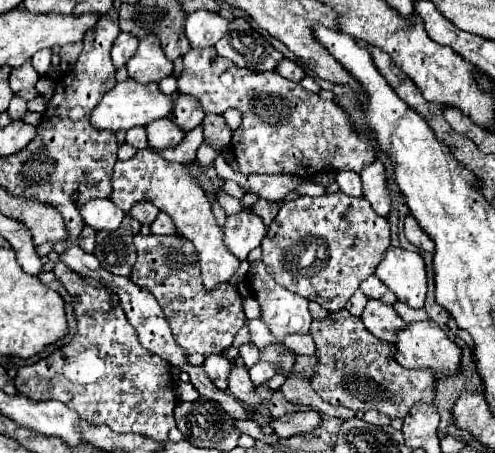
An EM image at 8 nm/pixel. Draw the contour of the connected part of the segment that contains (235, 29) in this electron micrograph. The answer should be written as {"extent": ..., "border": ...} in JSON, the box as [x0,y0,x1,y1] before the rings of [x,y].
{"extent":[214,18,284,72],"border":[[[234,18],[228,24],[228,32],[216,42],[214,48],[218,48],[218,54],[232,60],[236,66],[256,72],[274,70],[284,58],[244,18]]]}

